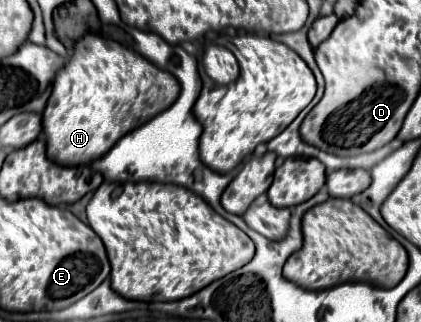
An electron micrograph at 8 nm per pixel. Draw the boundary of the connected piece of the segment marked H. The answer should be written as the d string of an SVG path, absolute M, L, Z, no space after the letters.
M85 35L75 43L73 57L61 67L55 77L51 97L43 111L43 133L47 135L47 157L57 165L83 165L103 157L125 133L137 125L145 125L151 117L169 107L179 95L179 81L141 57L121 43L113 41L113 47L99 35Z

